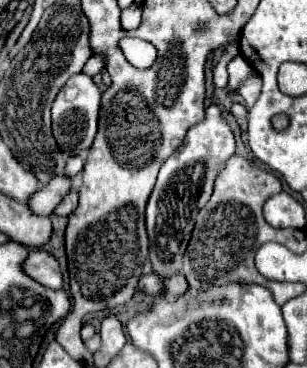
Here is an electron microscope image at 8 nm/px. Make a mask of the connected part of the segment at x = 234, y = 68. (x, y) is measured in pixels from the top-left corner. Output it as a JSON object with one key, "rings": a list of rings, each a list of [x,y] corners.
{"rings":[[[235,58],[229,66],[227,66],[227,70],[229,70],[229,86],[227,86],[227,90],[237,90],[237,86],[249,76],[249,72],[251,72],[251,68],[249,68],[249,64],[247,64],[247,60],[245,58]]]}

